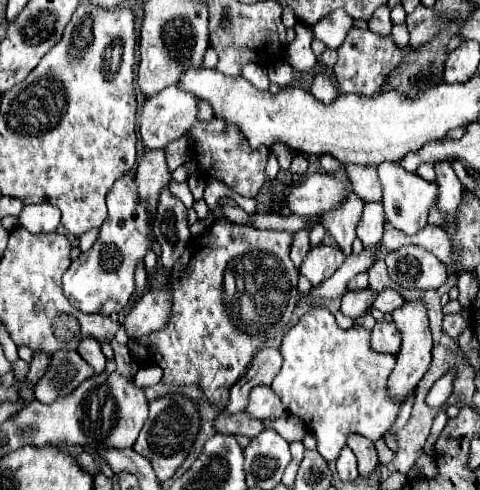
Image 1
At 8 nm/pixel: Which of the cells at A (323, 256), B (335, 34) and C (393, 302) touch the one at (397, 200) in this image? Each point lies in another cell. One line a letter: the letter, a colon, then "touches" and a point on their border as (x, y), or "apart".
A: apart
B: apart
C: apart

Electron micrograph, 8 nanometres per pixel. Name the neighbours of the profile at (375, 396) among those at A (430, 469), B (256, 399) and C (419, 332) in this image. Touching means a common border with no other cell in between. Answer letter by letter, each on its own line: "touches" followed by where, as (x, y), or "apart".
A: apart
B: touches (278, 397)
C: touches (388, 379)

